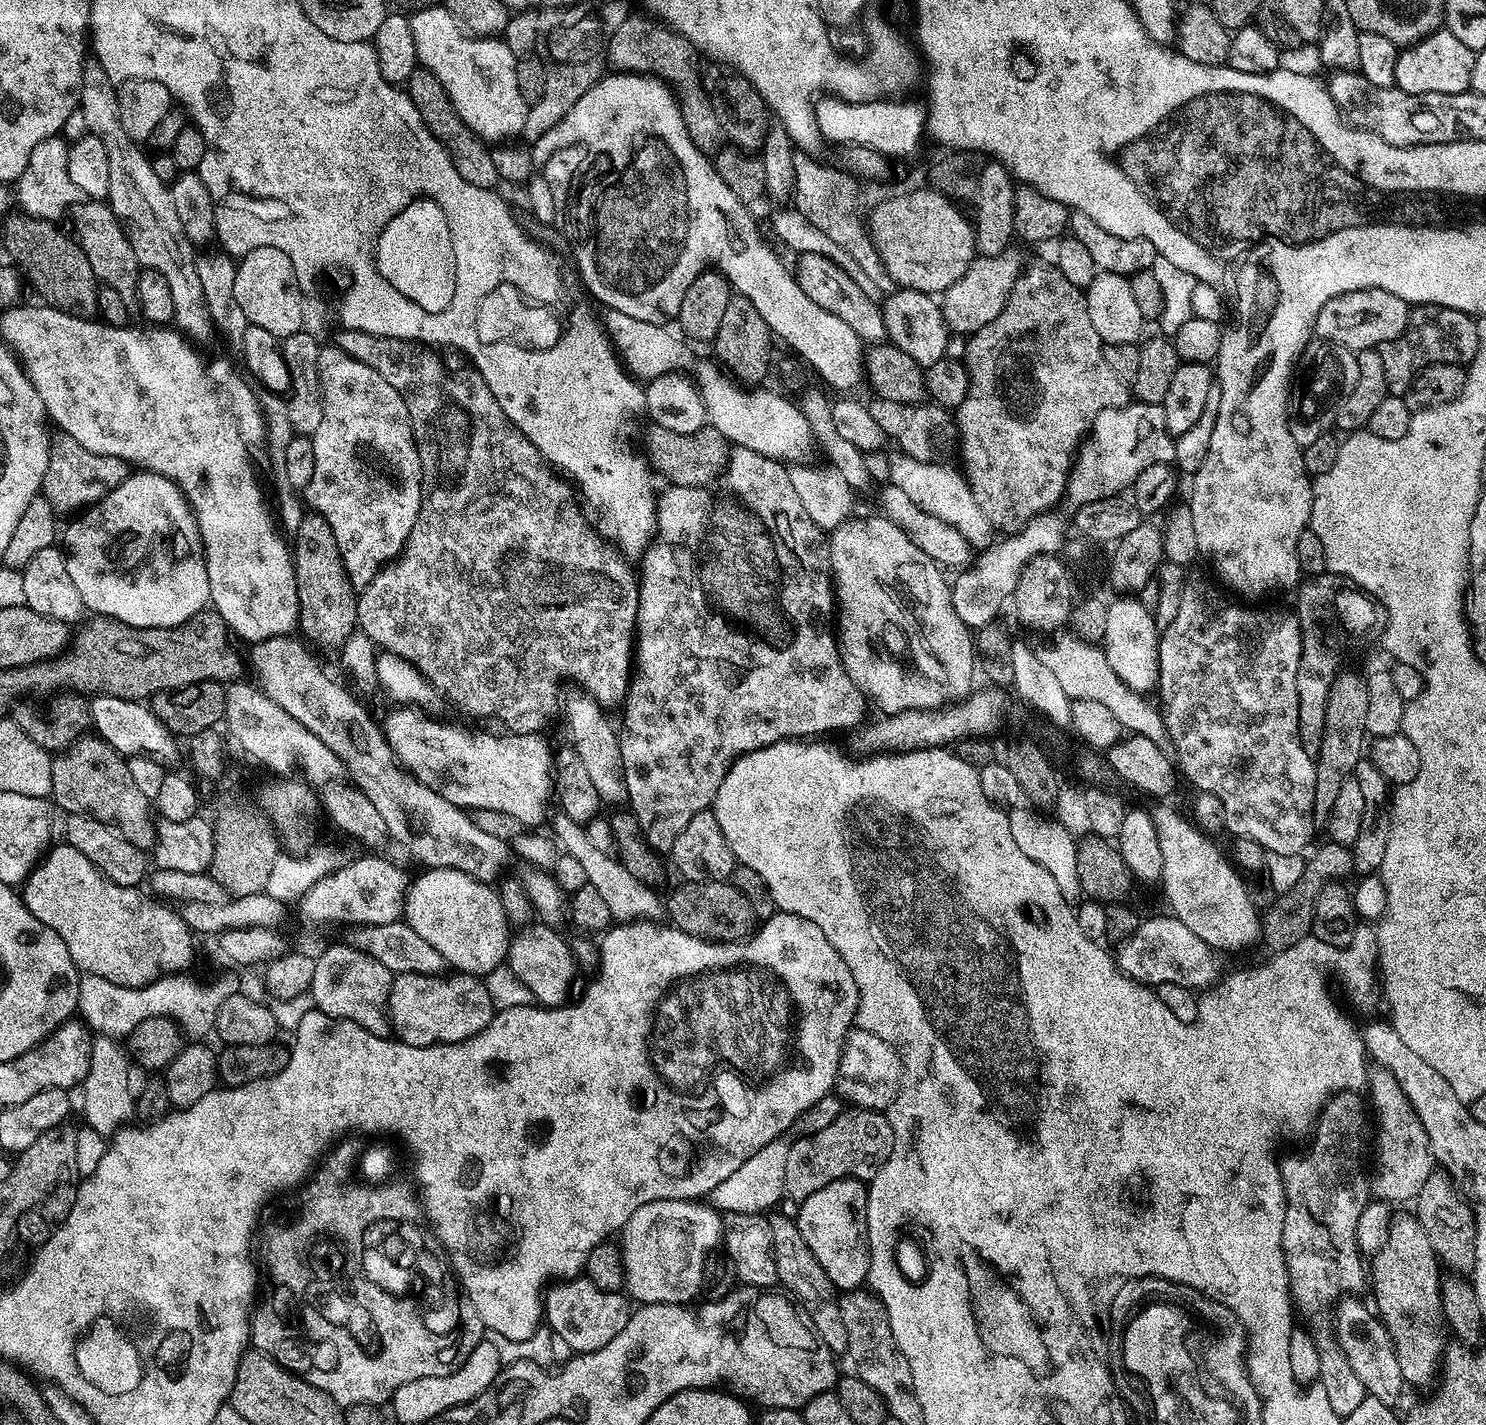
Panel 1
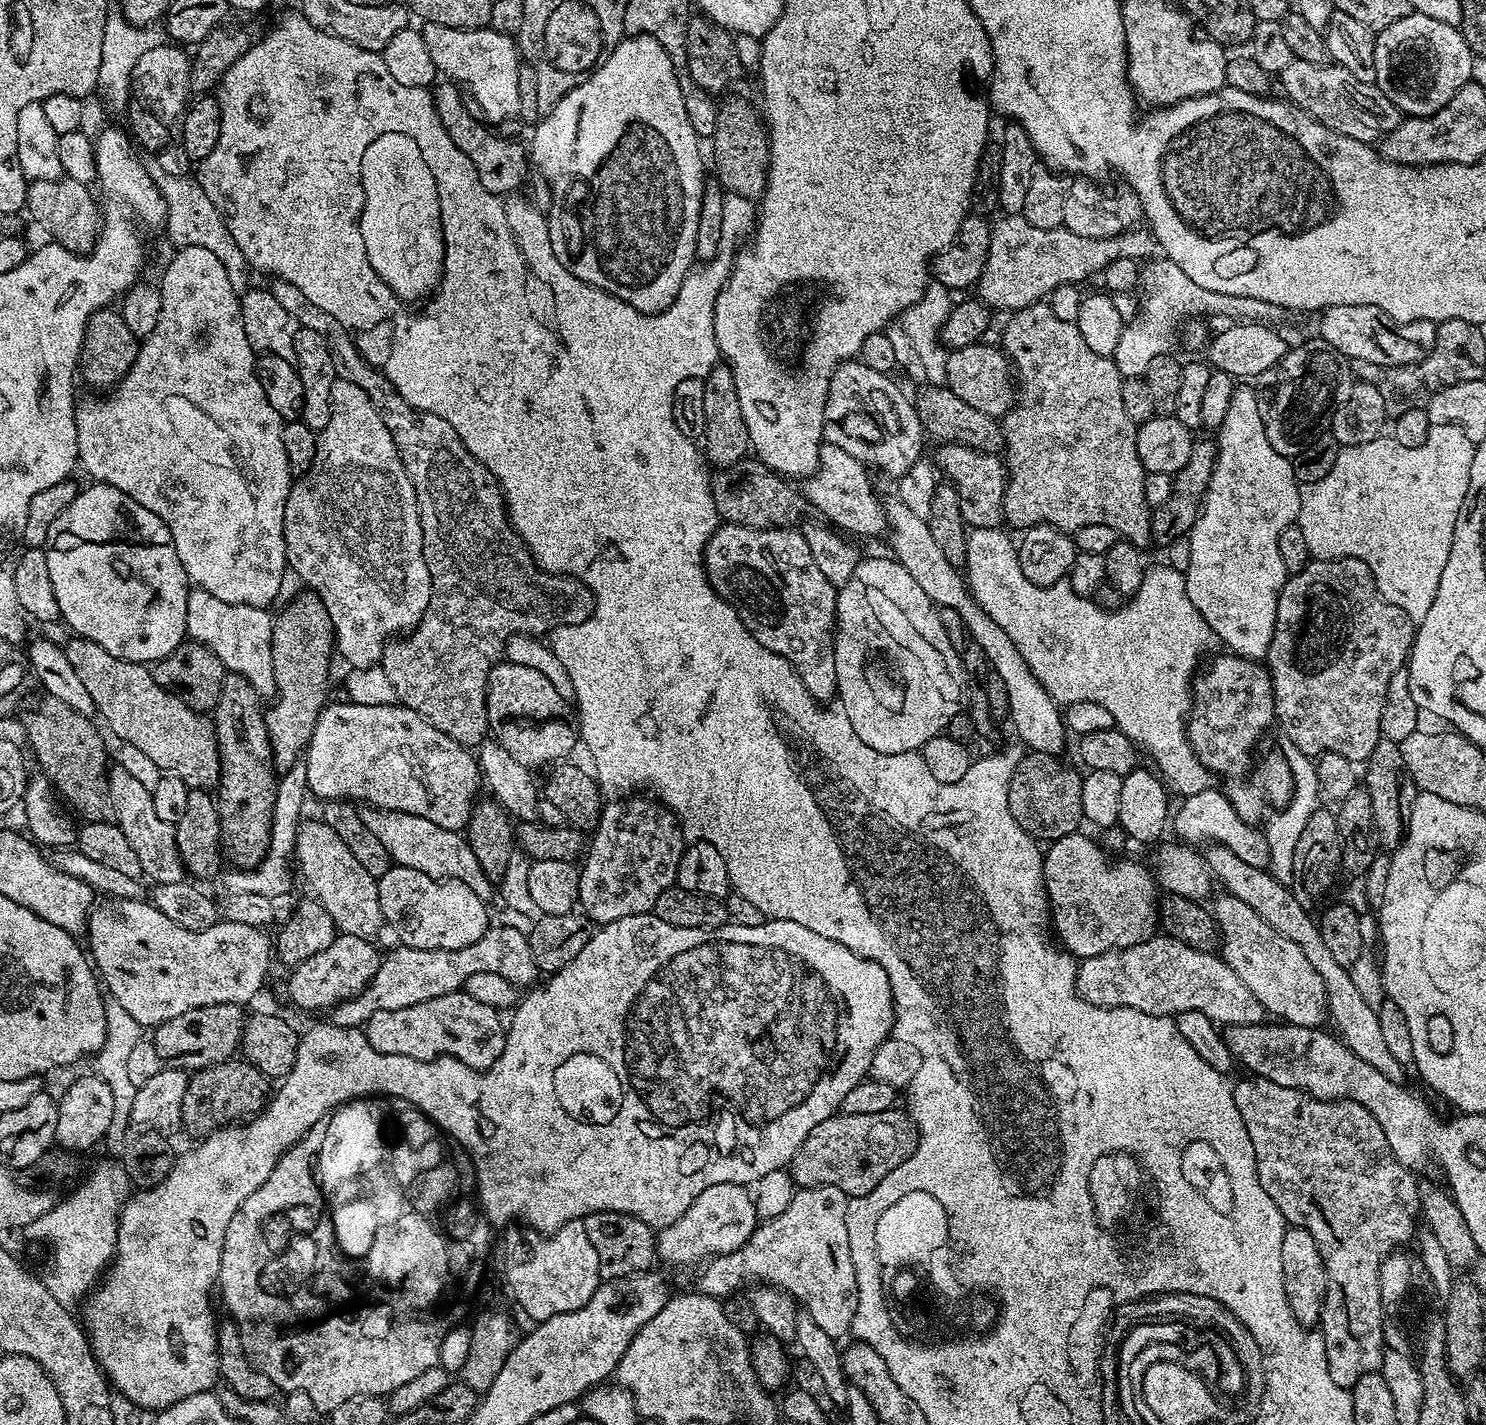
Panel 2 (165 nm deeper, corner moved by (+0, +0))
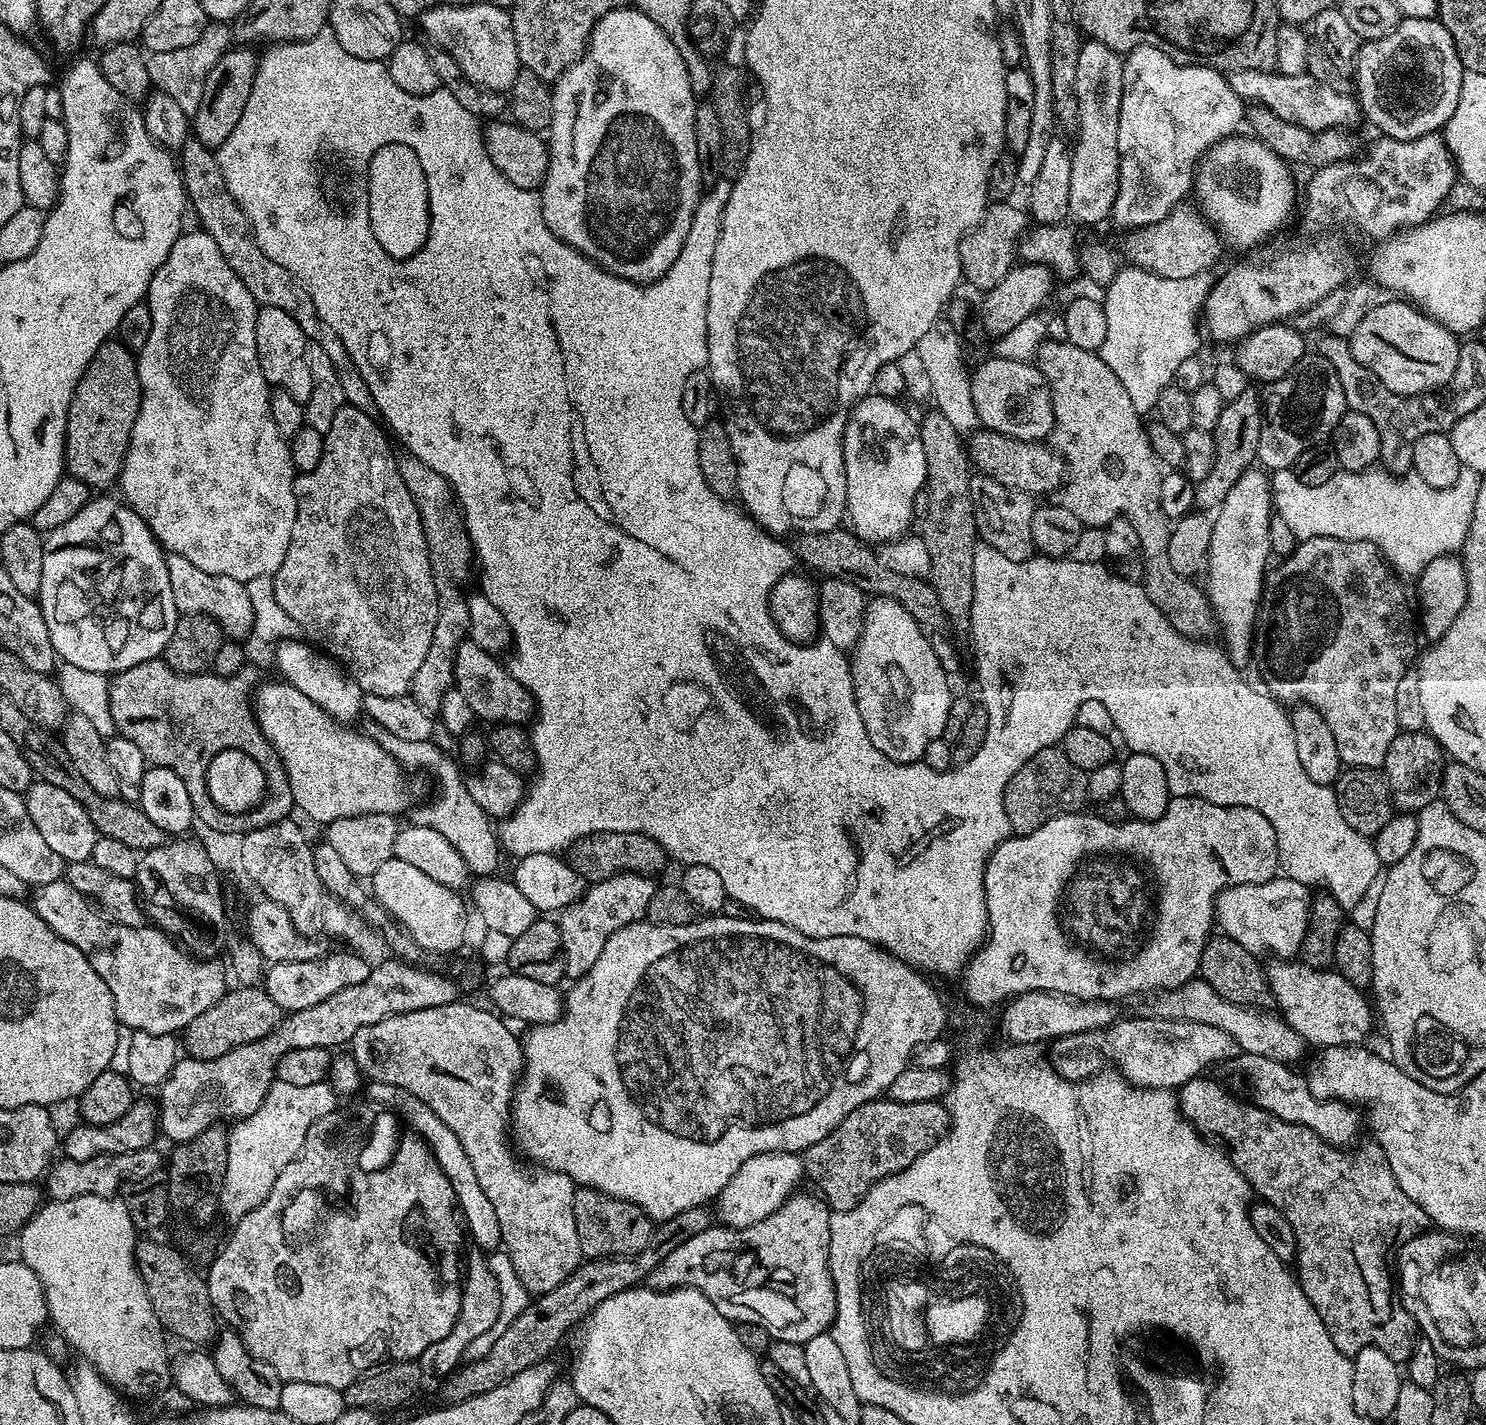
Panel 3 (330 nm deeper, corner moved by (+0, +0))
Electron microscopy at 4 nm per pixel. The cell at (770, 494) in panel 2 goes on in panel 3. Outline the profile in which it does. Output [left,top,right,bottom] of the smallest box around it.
[790,527,945,630]

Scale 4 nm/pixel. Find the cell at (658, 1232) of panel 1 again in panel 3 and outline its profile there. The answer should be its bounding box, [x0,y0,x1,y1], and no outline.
[714,1152,805,1228]

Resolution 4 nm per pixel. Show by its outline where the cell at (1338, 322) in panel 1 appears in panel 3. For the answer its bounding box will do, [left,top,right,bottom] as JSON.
[1349,298,1459,396]

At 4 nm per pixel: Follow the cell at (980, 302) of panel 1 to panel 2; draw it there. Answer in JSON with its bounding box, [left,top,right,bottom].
[978,214,1154,312]

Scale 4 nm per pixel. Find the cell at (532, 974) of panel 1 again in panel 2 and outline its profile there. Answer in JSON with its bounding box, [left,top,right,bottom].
[331,923,538,1028]

